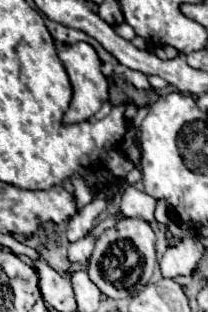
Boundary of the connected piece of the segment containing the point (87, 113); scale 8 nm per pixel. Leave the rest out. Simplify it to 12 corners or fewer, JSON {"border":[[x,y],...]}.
{"border":[[90,43],[62,47],[74,97],[64,123],[80,123],[108,99]]}

